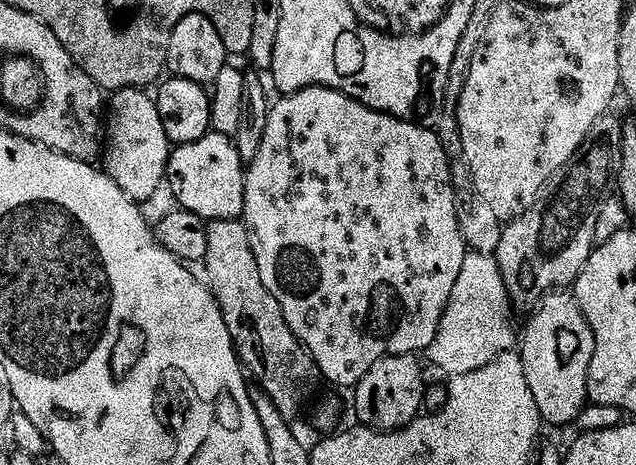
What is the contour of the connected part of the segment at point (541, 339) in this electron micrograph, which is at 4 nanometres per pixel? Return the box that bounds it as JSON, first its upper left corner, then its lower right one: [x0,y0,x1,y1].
[521,293,595,427]

